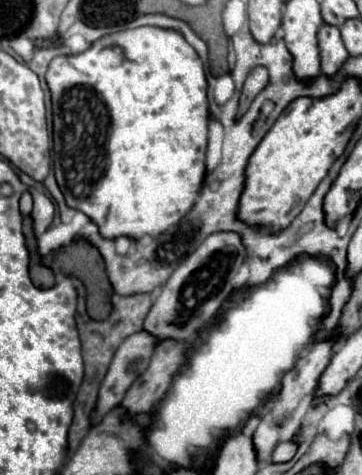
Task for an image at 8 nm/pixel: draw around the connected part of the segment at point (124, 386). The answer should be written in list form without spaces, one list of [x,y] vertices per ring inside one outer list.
[[[144,330],[130,334],[116,350],[114,360],[108,368],[108,374],[100,386],[98,406],[92,414],[92,420],[98,422],[104,414],[108,414],[114,406],[118,406],[132,386],[132,382],[148,368],[150,356],[156,348],[156,338],[152,334],[144,334]]]

